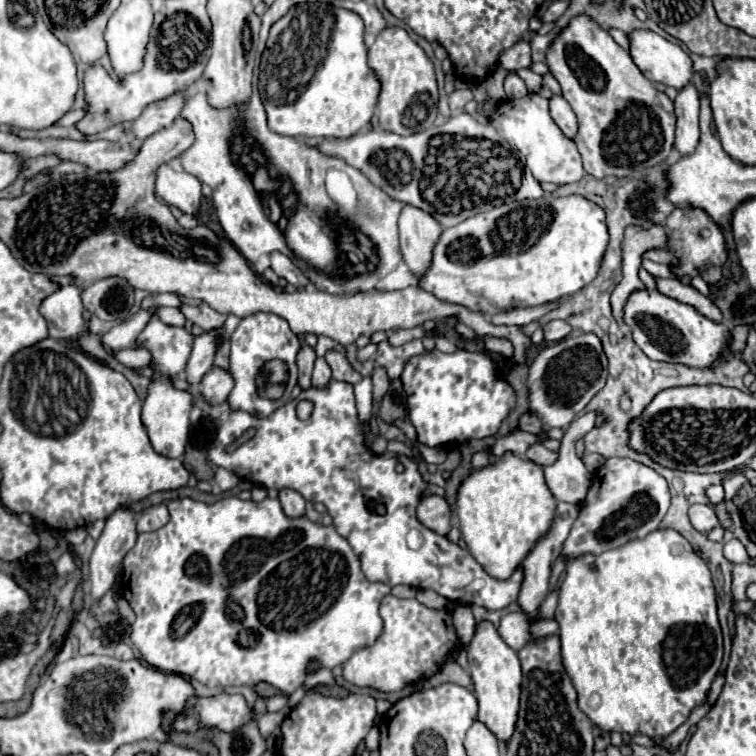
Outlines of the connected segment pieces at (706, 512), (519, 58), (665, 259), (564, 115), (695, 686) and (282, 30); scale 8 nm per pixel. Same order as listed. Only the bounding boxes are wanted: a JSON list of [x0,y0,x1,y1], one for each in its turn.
[[690,505,718,533],[496,41,532,69],[643,249,678,265],[550,95,578,137],[556,529,722,737],[260,3,380,139]]

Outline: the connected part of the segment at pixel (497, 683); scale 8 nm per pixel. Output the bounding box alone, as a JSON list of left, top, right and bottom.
[466,621,520,741]

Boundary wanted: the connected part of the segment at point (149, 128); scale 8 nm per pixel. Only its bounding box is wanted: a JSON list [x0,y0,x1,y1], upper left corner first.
[132,91,186,139]

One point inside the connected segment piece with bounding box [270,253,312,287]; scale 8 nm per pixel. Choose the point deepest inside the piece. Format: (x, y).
(283, 267)

